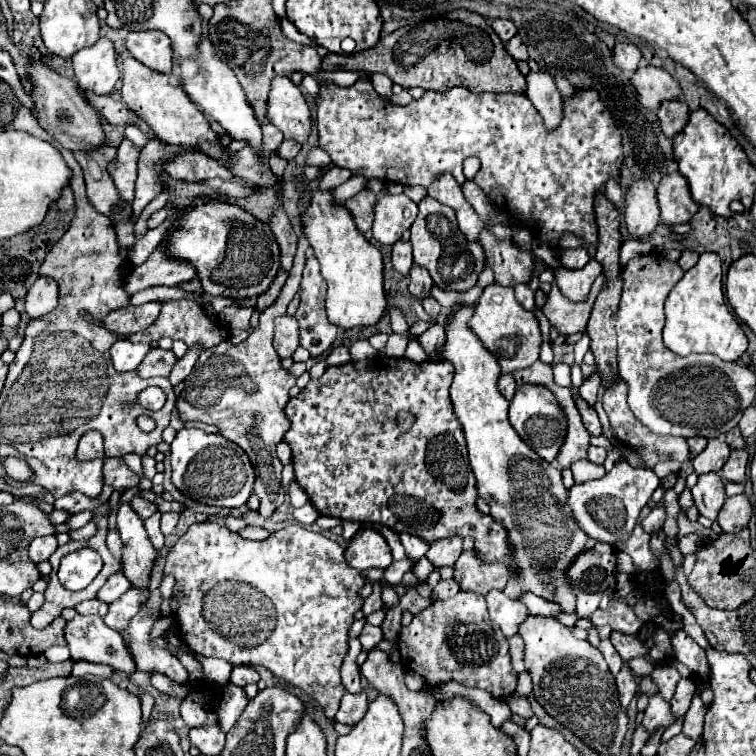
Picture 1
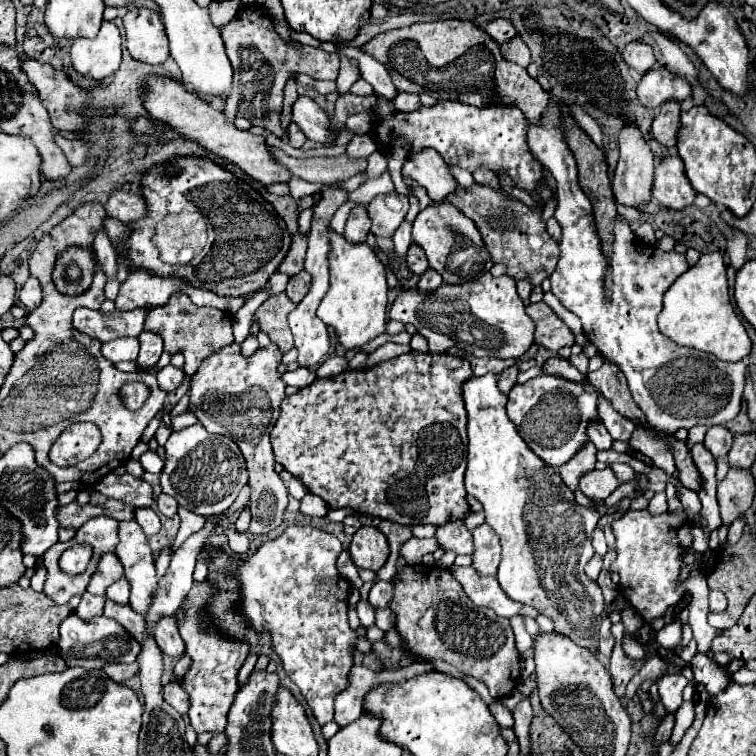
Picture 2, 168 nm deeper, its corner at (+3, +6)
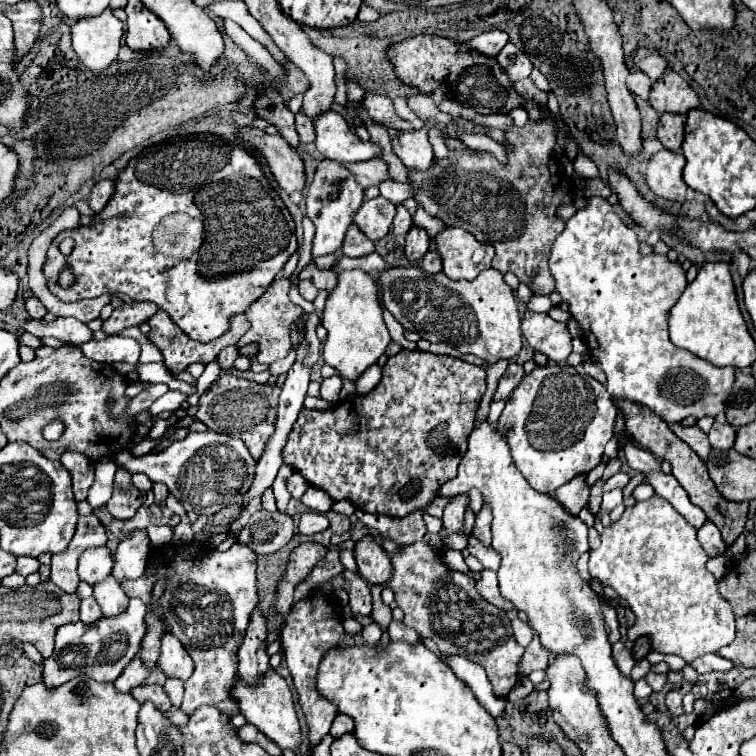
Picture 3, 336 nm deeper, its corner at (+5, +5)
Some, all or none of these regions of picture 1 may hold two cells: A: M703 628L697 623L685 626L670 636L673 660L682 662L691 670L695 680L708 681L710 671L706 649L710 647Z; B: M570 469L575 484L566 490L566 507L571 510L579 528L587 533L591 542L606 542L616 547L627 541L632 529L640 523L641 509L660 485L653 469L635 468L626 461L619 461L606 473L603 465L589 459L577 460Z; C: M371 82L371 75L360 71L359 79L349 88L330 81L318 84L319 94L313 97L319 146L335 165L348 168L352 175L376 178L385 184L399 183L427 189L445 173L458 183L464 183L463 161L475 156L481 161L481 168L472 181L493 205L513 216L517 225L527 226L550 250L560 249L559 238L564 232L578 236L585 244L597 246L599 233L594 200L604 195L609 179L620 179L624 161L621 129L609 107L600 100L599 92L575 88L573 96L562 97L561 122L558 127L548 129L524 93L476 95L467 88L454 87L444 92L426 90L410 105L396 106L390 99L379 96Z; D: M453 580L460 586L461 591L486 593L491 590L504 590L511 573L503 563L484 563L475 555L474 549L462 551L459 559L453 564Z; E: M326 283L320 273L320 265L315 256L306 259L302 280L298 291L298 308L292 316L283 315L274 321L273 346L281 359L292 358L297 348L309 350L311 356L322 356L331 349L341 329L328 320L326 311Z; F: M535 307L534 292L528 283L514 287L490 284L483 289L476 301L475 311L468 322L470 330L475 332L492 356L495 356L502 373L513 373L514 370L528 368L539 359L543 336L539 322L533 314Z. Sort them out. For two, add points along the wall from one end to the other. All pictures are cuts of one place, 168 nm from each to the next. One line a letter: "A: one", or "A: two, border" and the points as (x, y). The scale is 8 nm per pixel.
A: two, border (685, 629), (694, 639), (705, 650)
B: two, border (605, 472), (601, 477), (575, 483)
C: one
D: one
E: two, border (294, 316), (298, 324), (300, 346)
F: two, border (514, 287), (514, 297), (526, 309), (532, 311)

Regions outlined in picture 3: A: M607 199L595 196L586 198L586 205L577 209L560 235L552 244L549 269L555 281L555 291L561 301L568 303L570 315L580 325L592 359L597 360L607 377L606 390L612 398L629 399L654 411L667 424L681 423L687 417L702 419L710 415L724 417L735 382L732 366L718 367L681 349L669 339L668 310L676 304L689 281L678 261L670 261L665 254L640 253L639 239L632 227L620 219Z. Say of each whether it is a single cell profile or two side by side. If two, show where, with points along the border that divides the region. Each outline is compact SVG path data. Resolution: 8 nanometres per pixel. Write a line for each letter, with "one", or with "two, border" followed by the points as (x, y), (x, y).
A: one

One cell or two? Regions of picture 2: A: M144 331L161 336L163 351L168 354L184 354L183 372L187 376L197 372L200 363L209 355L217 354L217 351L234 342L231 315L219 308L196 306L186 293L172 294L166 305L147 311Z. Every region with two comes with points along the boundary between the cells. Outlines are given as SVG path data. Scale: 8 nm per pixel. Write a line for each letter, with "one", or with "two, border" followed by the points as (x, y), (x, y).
A: one

